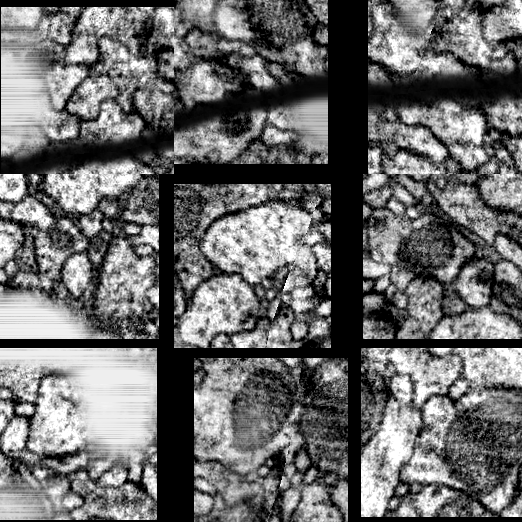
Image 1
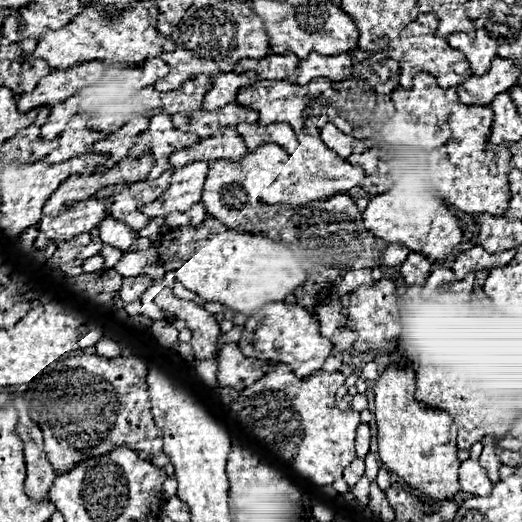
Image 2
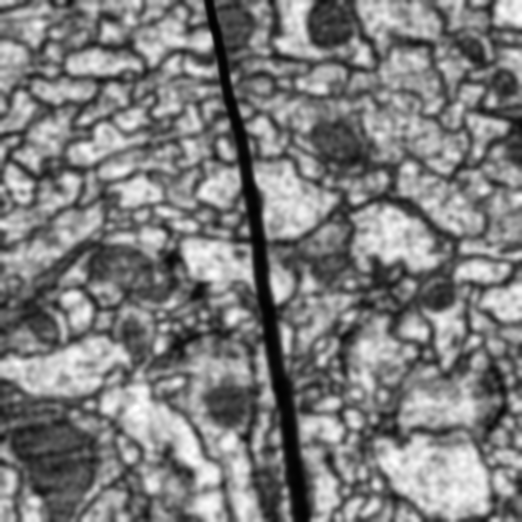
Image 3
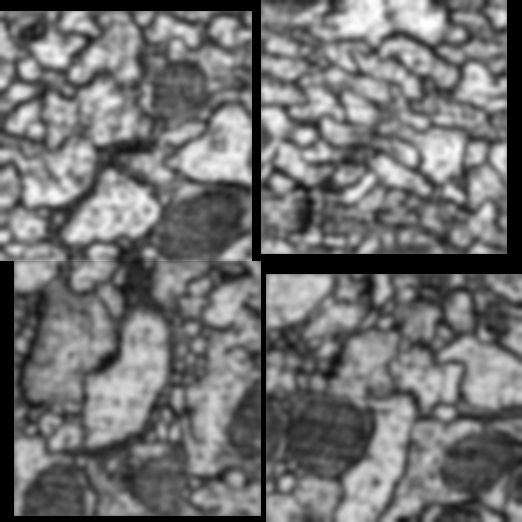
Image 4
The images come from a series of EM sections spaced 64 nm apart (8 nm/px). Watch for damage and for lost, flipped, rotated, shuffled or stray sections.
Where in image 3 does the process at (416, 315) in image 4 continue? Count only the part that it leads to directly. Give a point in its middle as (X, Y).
(136, 327)

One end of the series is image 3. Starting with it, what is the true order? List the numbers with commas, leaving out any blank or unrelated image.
3, 1, 2, 4

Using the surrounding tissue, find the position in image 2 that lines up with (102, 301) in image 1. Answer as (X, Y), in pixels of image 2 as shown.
(402, 350)

